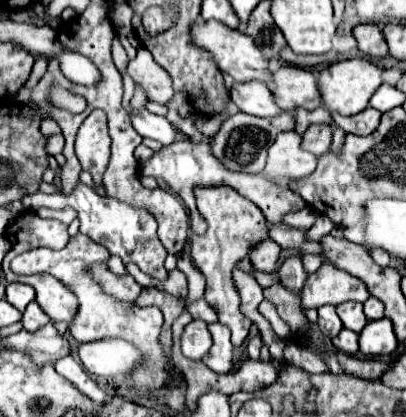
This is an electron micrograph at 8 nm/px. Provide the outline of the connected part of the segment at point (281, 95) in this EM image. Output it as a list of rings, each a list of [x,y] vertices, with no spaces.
[[[282,65],[274,73],[274,101],[282,111],[292,111],[296,107],[316,109],[322,107],[322,95],[318,89],[318,79],[314,73],[294,65]]]

